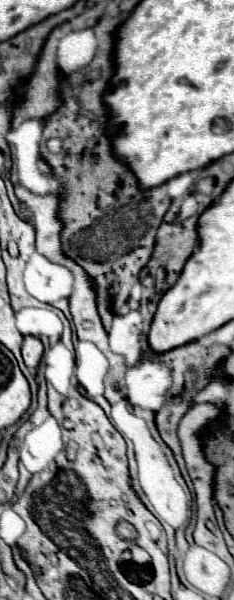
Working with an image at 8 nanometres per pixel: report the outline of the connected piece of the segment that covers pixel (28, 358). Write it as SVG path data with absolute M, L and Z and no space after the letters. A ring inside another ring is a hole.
M27 335L23 339L23 347L21 347L21 355L23 355L23 363L33 369L39 365L41 357L43 357L43 343L37 339L37 337L31 337Z

